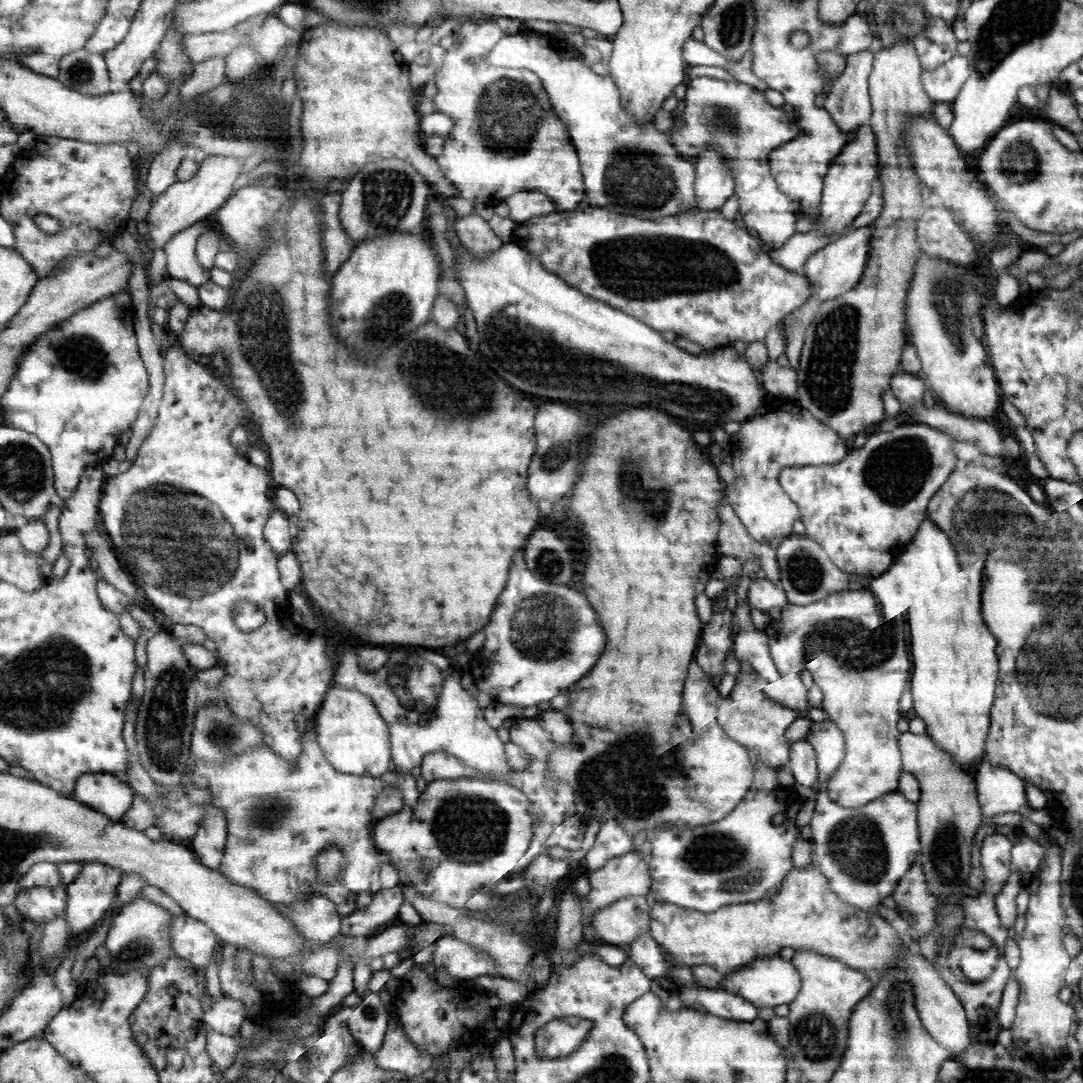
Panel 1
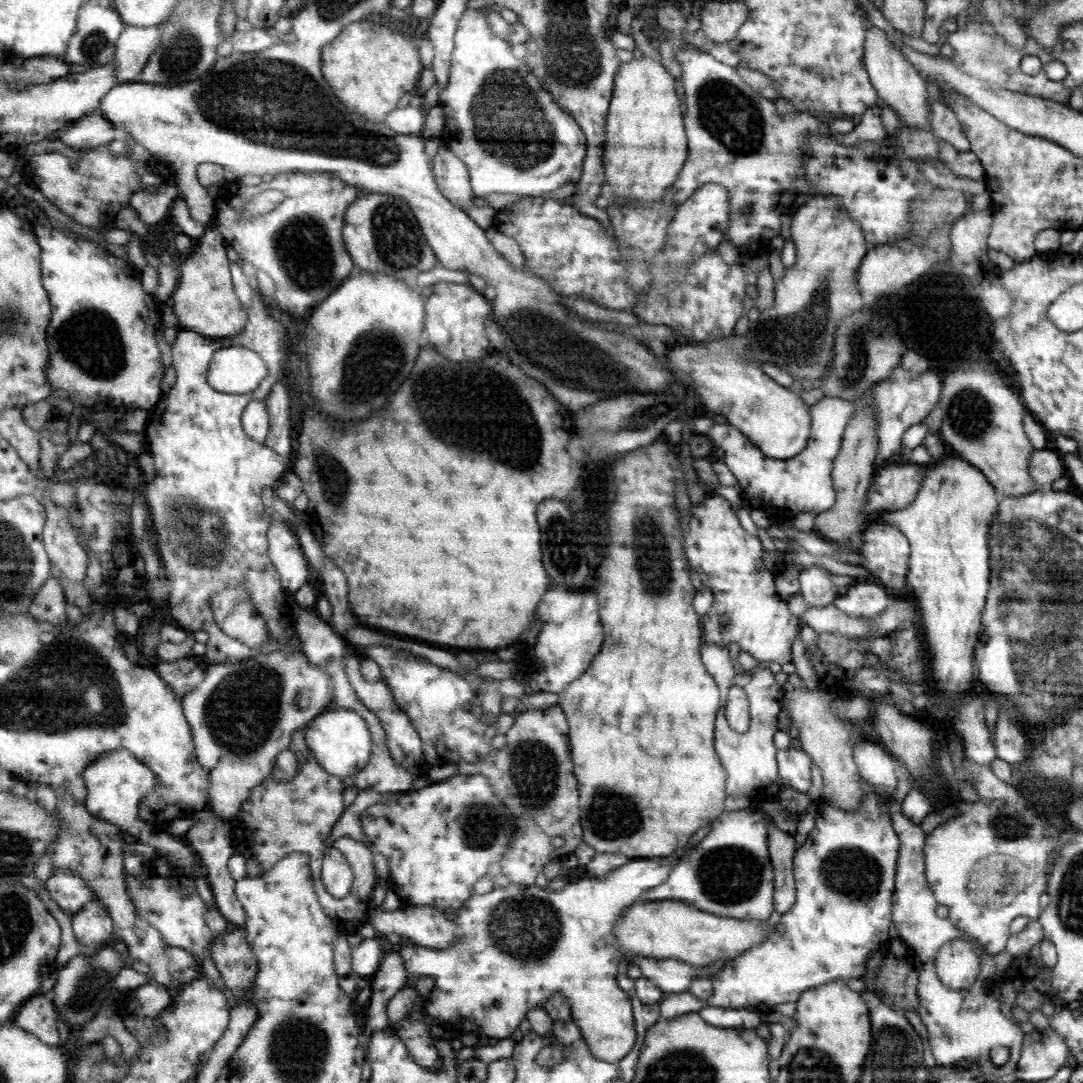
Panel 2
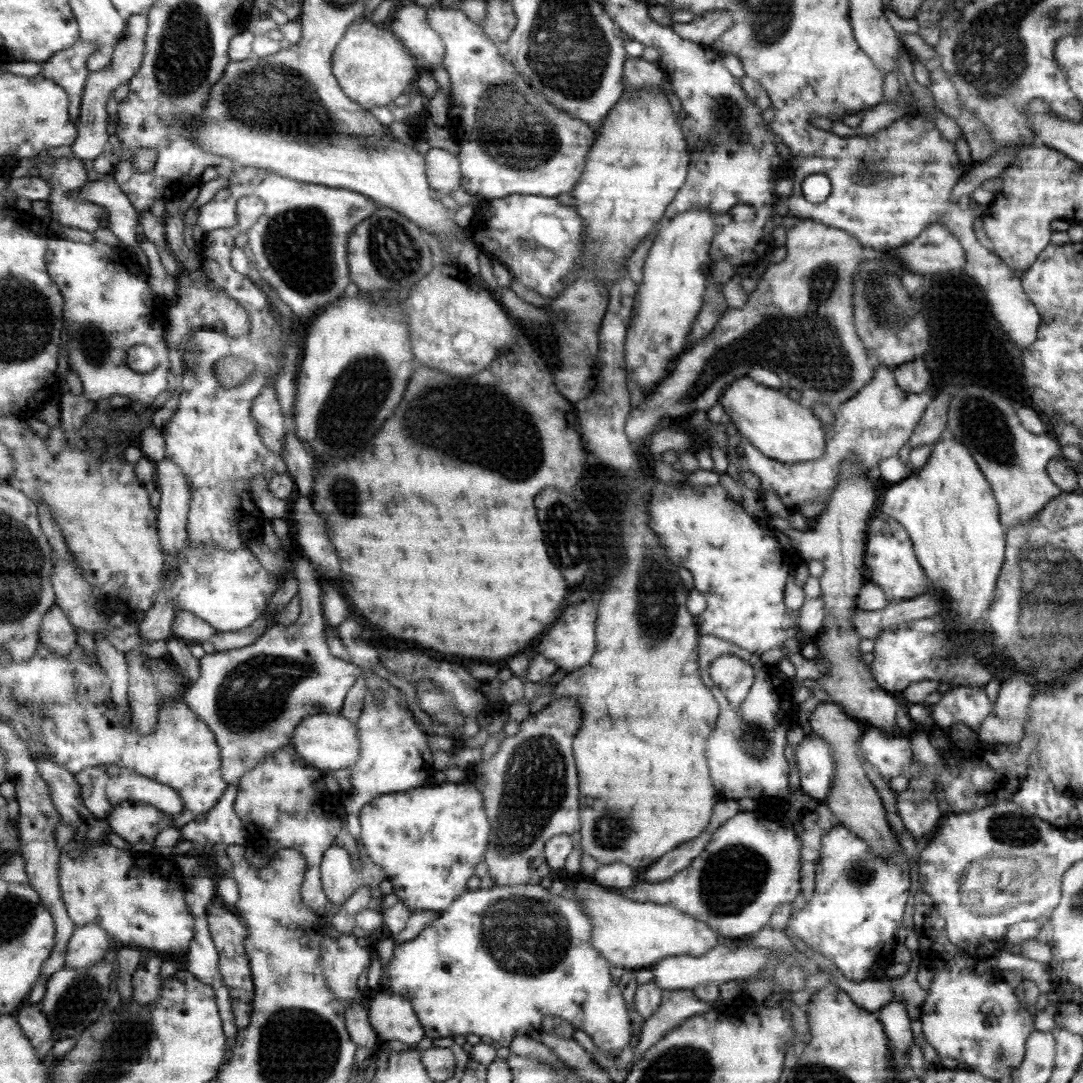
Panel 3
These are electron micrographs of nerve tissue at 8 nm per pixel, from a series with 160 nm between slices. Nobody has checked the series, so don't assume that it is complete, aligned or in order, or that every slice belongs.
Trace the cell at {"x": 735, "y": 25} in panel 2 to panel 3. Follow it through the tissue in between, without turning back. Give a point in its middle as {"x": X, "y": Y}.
{"x": 706, "y": 29}

